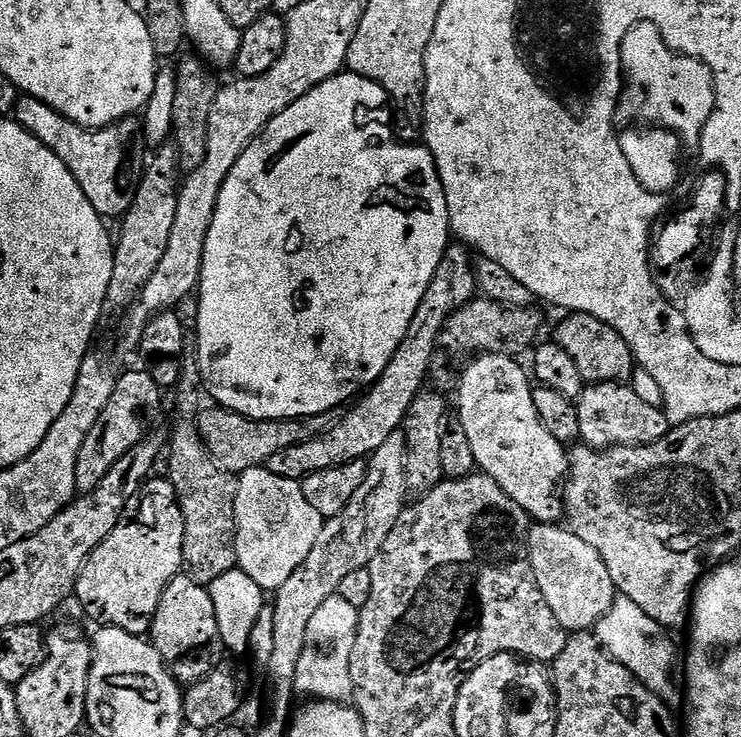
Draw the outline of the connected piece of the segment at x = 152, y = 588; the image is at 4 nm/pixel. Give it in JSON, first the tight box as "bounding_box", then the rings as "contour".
{"bounding_box":[74,478,184,637],"contour":[[[149,478],[144,481],[138,494],[134,494],[134,498],[130,498],[130,502],[124,511],[125,517],[120,521],[118,526],[114,526],[114,530],[104,539],[90,554],[90,558],[84,564],[82,574],[76,583],[74,593],[75,599],[80,599],[80,604],[84,607],[84,612],[92,620],[97,620],[97,625],[117,628],[118,630],[126,630],[135,636],[147,637],[149,635],[152,619],[158,610],[158,602],[162,602],[162,594],[166,590],[166,586],[170,586],[170,582],[175,576],[181,575],[184,568],[184,519],[182,518],[182,510],[180,509],[180,500],[176,496],[176,491],[171,480],[167,478]]]}

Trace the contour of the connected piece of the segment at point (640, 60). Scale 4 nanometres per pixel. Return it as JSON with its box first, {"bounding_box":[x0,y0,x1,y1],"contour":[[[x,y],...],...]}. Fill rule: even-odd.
{"bounding_box":[618,24,716,144],"contour":[[[640,24],[626,38],[624,62],[630,86],[622,100],[618,122],[624,122],[630,116],[646,116],[654,120],[648,124],[652,126],[652,132],[654,128],[665,126],[672,130],[678,128],[690,144],[696,144],[696,140],[702,138],[704,128],[709,128],[709,124],[712,124],[716,104],[714,84],[706,68],[704,55],[684,42],[660,42],[652,26]]]}

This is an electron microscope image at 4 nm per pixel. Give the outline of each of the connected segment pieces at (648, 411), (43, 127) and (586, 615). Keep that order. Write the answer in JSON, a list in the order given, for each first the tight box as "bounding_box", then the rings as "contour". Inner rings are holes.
[{"bounding_box":[576,383,669,448],"contour":[[[627,383],[588,384],[576,400],[580,440],[589,448],[618,448],[653,444],[669,430],[663,411],[642,402]]]},{"bounding_box":[14,95,146,218],"contour":[[[26,95],[17,99],[14,119],[34,134],[42,146],[54,150],[54,154],[66,162],[66,170],[74,174],[74,182],[82,186],[82,194],[86,194],[90,206],[94,206],[99,216],[123,218],[127,214],[132,205],[132,193],[142,175],[142,157],[146,152],[144,126],[139,119],[117,120],[104,128],[83,128],[58,114],[58,110],[46,106],[46,102]]]},{"bounding_box":[528,522,618,634],"contour":[[[536,522],[528,530],[528,553],[538,590],[542,590],[546,606],[554,610],[554,618],[558,618],[565,632],[575,634],[595,629],[618,595],[610,570],[606,570],[606,562],[602,562],[598,550],[559,523]]]}]

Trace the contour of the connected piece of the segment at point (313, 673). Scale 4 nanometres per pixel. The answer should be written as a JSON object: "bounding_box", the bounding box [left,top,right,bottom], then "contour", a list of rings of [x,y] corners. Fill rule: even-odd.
{"bounding_box":[295,596,359,701],"contour":[[[331,596],[326,598],[326,602],[322,602],[318,614],[310,618],[310,630],[306,630],[306,646],[298,661],[295,686],[297,693],[305,692],[313,701],[351,701],[350,654],[354,650],[359,621],[359,611],[341,596]]]}

